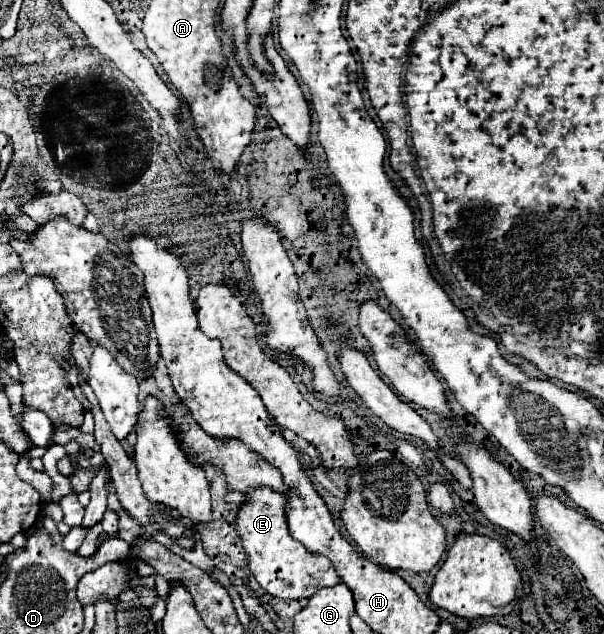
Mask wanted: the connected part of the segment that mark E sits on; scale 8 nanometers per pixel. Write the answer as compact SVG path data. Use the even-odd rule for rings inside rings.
M270 488L250 490L248 500L242 504L236 520L236 530L242 538L244 550L248 554L250 572L258 584L272 596L282 600L310 598L324 586L336 586L340 576L336 574L332 562L326 556L310 554L302 550L300 542L292 540L286 524L286 496Z

